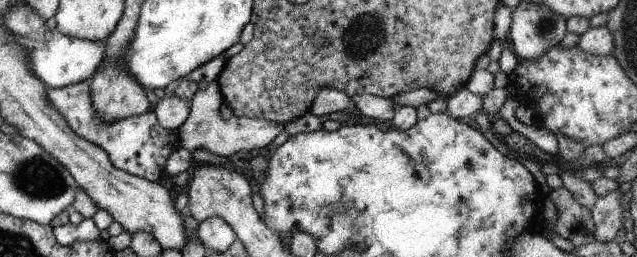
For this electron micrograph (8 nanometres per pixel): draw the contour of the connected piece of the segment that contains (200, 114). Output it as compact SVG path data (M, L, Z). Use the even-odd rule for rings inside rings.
M217 80L210 82L204 91L197 90L190 102L189 116L177 130L179 146L191 152L202 149L222 157L236 155L237 152L261 153L271 149L273 140L285 130L285 125L267 119L252 119L235 115L222 119L219 115L222 96Z

